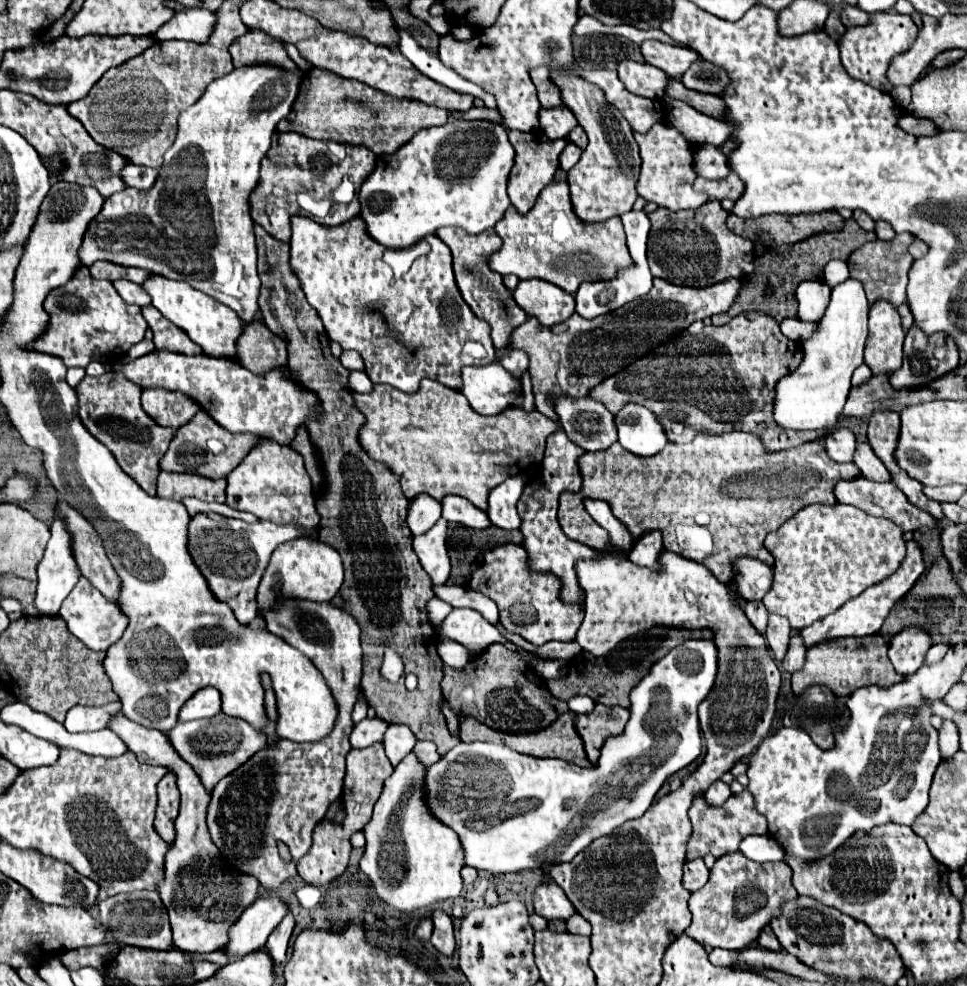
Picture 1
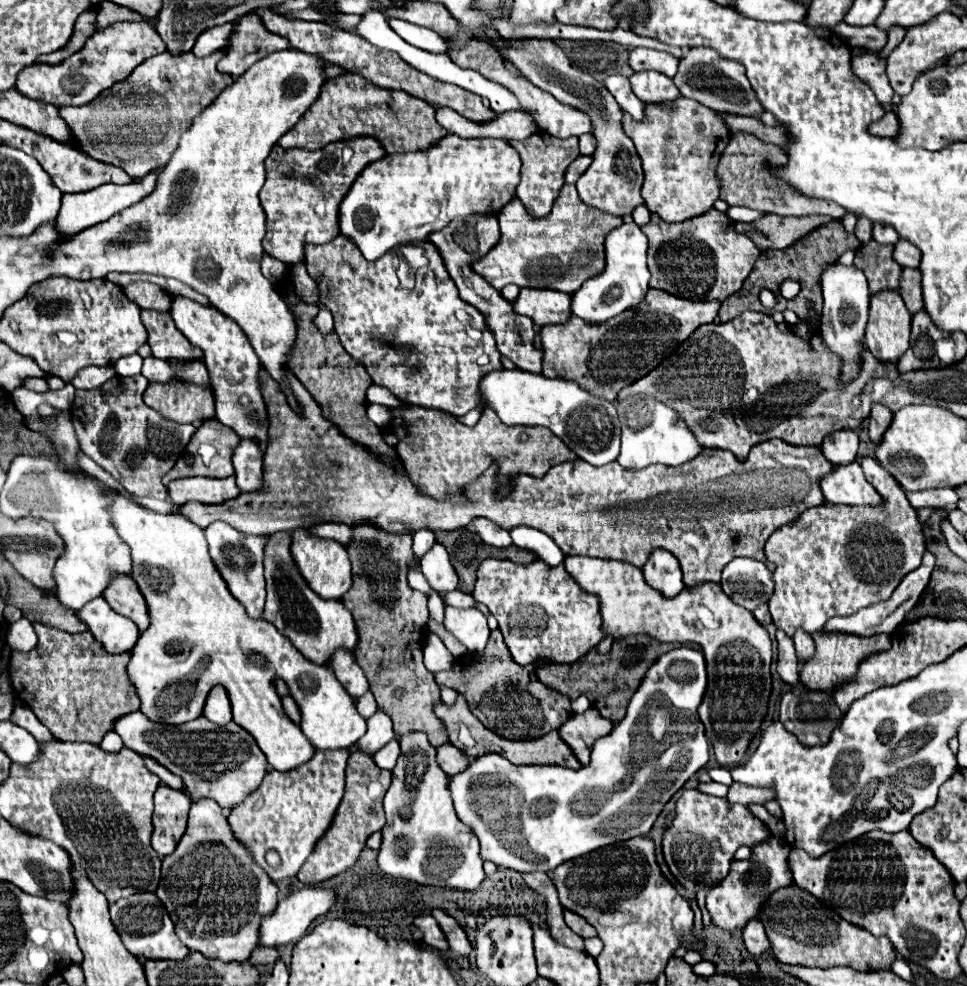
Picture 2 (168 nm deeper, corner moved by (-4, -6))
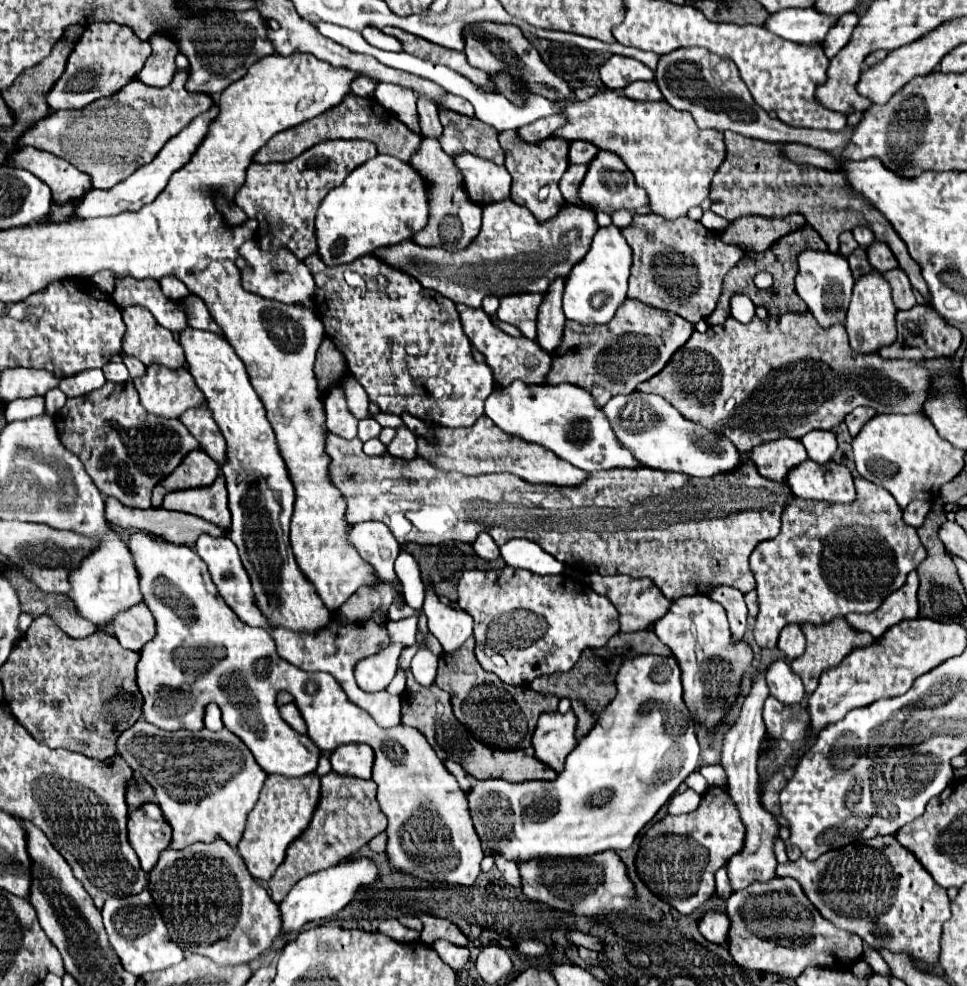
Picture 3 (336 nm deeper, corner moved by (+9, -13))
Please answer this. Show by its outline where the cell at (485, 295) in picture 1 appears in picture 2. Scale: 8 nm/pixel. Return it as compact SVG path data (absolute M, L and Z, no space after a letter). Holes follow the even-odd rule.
M472 215L472 219L454 219L454 223L448 223L448 227L432 233L428 239L438 247L440 255L446 263L446 271L450 273L452 281L456 283L456 287L460 291L460 299L474 305L484 315L486 327L494 333L498 351L502 355L506 355L518 369L540 373L544 351L534 347L534 323L532 323L532 319L514 313L512 305L500 295L500 291L496 291L490 283L486 283L478 273L472 271L472 263L482 259L500 239L496 215L490 215L488 219L484 219L480 215Z

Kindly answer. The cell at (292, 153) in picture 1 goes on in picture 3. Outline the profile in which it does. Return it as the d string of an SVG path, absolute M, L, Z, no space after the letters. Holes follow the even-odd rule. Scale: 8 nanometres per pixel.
M327 140L309 148L307 152L289 162L253 162L247 168L247 180L243 190L239 190L239 194L235 196L235 204L247 214L247 218L255 218L259 222L259 248L269 254L277 254L281 248L285 248L299 260L305 260L309 254L315 254L317 238L313 222L319 202L333 188L341 186L351 170L375 156L375 144L367 140Z

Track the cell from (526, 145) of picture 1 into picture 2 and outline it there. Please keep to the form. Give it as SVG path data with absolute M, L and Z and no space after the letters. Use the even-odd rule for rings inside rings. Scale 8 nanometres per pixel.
M536 133L524 141L510 141L510 145L518 151L522 159L522 181L516 189L518 199L534 217L546 217L552 211L552 203L564 185L566 167L580 155L578 153L578 137L570 139L556 139L548 133Z

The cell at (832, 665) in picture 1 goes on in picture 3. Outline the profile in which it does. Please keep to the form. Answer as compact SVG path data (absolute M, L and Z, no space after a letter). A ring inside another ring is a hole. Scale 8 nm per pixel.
M831 620L823 626L801 626L805 638L807 638L807 648L805 652L801 654L801 658L795 658L789 662L791 670L803 680L803 686L805 686L805 692L807 696L815 692L817 688L817 682L819 682L819 676L829 670L829 668L835 668L841 664L841 660L853 652L855 648L863 648L863 646L871 646L873 644L873 638L871 634L867 632L855 632L851 630L845 622L837 622L837 620Z

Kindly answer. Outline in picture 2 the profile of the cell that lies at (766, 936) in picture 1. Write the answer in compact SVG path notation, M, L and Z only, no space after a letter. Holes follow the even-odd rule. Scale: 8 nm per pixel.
M750 919L742 931L742 941L746 945L746 949L752 953L752 955L760 955L764 951L770 949L770 943L768 943L768 937L764 933L764 927L758 919Z

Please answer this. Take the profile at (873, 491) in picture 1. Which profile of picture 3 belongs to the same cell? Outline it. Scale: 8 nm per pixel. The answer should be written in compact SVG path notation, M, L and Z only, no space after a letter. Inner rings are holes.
M805 460L787 474L787 482L795 496L805 500L821 500L831 504L849 504L855 500L853 476L847 466L827 462L823 466Z

